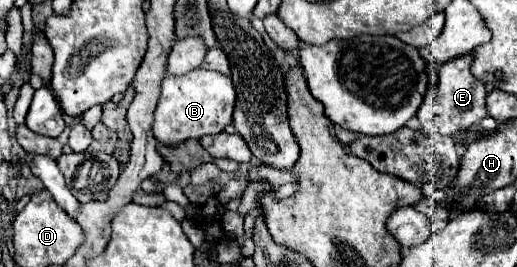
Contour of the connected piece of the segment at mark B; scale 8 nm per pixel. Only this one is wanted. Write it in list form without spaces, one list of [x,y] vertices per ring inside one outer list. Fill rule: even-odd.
[[[193,69],[187,75],[167,75],[161,85],[161,97],[155,109],[153,133],[161,145],[179,145],[187,139],[221,133],[229,123],[235,107],[233,81],[227,75],[207,69]]]

